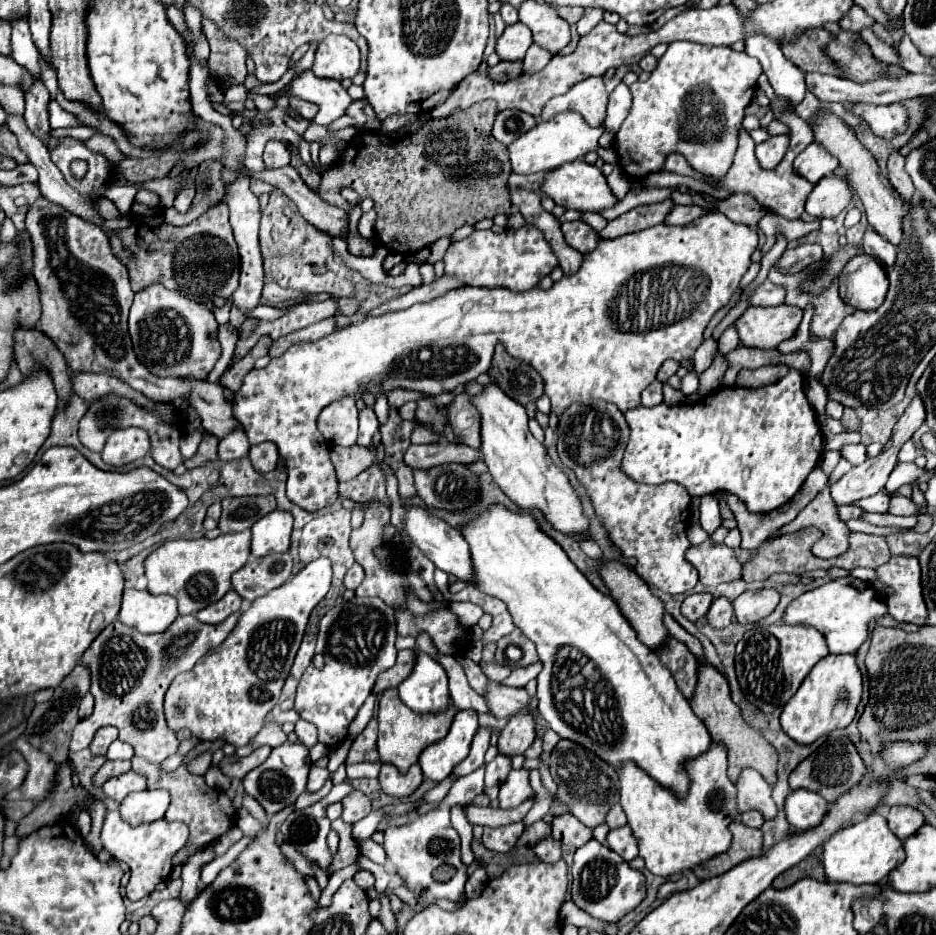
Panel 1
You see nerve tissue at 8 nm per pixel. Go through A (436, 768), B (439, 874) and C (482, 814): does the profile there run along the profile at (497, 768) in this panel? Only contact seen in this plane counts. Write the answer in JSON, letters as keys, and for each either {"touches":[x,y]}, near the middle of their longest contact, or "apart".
{"A":"apart","B":{"touches":[484,775]},"C":"apart"}

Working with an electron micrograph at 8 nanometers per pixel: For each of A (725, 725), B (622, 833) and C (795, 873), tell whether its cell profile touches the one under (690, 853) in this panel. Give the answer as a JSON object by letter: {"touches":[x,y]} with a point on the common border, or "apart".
{"A":{"touches":[727,759]},"B":{"touches":[634,836]},"C":"apart"}

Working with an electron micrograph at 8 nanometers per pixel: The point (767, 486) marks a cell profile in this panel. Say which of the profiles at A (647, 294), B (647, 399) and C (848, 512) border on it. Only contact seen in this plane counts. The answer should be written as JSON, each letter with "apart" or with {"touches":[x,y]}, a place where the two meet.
{"A":{"touches":[631,408]},"B":{"touches":[651,406]},"C":"apart"}

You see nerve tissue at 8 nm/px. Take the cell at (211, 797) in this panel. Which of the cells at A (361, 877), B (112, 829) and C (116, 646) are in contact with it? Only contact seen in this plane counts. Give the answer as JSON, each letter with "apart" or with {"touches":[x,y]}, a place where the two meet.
{"A":"apart","B":{"touches":[186,839]},"C":{"touches":[147,760]}}

